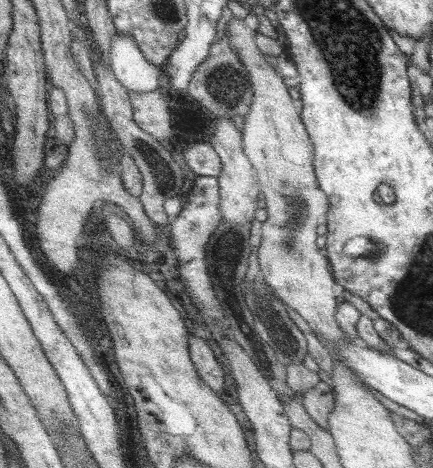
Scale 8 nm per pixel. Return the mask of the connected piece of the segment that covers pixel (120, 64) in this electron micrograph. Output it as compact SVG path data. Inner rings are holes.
M117 32L108 49L107 60L109 60L109 66L114 76L121 82L121 86L127 90L128 94L130 91L142 94L160 88L158 79L161 75L160 67L154 66L146 60L132 35L121 35Z

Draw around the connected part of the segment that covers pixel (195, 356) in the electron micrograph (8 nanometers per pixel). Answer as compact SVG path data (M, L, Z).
M189 335L189 353L201 379L220 394L224 390L224 371L215 359L212 348L204 339Z

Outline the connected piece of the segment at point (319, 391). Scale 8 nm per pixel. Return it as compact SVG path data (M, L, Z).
M320 381L303 395L300 402L306 412L319 427L327 429L328 417L334 403L333 389L324 381Z

